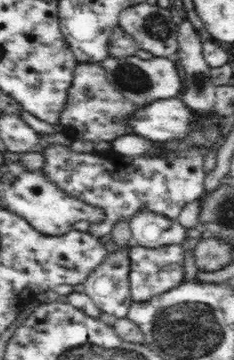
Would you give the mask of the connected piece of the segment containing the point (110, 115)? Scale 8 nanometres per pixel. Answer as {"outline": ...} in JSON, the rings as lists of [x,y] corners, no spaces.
{"outline":[[[80,63],[75,69],[67,104],[58,120],[61,131],[70,138],[97,143],[102,140],[113,141],[116,137],[132,132],[132,127],[126,120],[130,120],[137,106],[113,87],[113,84],[107,80],[106,73],[98,63]]]}

